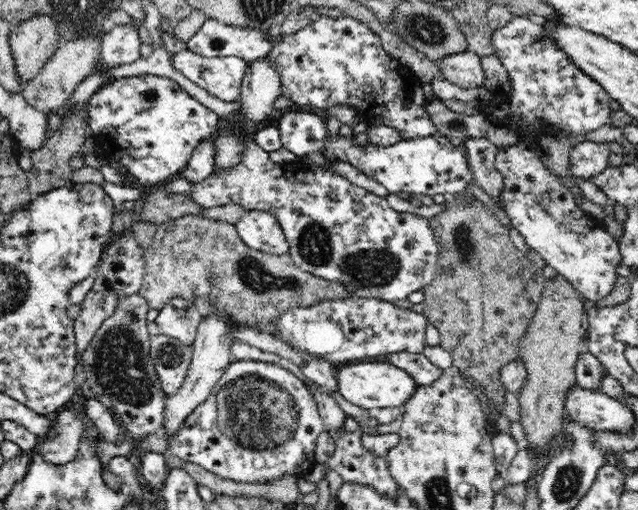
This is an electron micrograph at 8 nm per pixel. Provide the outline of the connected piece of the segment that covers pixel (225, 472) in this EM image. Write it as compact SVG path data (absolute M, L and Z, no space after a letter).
M237 359L229 363L207 400L187 416L183 428L169 438L168 444L171 453L179 459L194 467L199 465L219 478L235 482L275 482L279 476L295 475L303 481L320 467L315 460L316 440L327 430L313 393L297 376L277 364Z

